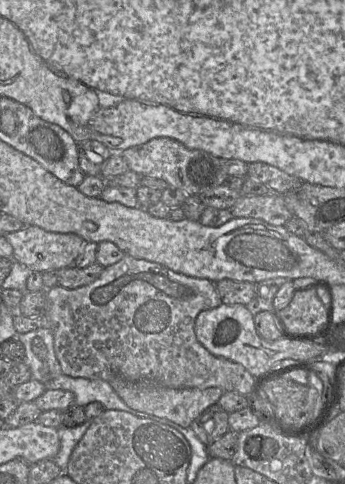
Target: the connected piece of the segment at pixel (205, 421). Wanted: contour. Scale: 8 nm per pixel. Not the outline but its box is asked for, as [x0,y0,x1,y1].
[191,403,230,446]

